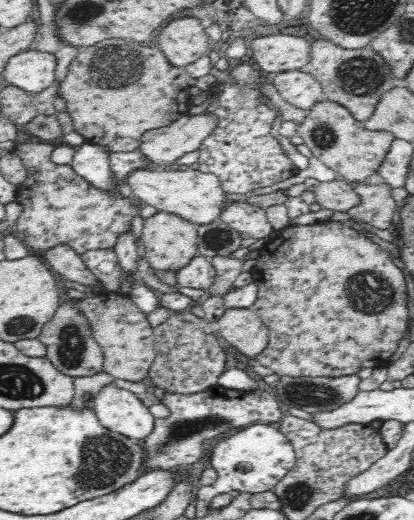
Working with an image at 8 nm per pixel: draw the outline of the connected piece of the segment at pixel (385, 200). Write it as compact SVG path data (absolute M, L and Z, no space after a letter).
M382 181L379 184L352 182L351 185L359 195L359 204L349 209L348 215L376 229L390 228L396 211L396 202L390 192L392 187Z

